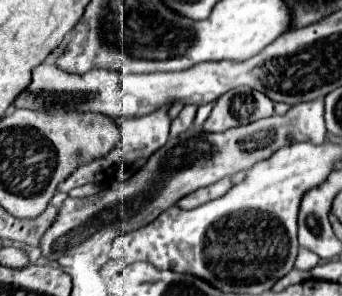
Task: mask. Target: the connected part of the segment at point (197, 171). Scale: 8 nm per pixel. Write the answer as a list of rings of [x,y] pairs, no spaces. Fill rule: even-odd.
[[[310,100],[310,102],[302,102],[296,104],[288,110],[286,116],[270,116],[270,118],[262,118],[258,122],[250,122],[246,126],[236,126],[230,128],[226,132],[220,134],[206,134],[206,132],[198,132],[192,134],[188,138],[186,134],[180,134],[176,138],[170,138],[160,150],[156,150],[148,162],[128,180],[124,182],[114,182],[110,188],[94,194],[94,196],[84,196],[84,198],[66,198],[64,204],[60,206],[54,222],[48,226],[48,230],[44,232],[44,236],[40,238],[40,250],[42,256],[50,262],[58,262],[62,256],[70,254],[78,254],[78,252],[88,252],[94,248],[100,248],[108,242],[112,242],[116,236],[122,236],[130,230],[138,230],[146,224],[150,224],[158,214],[162,214],[164,210],[168,210],[170,206],[174,206],[180,198],[184,198],[186,194],[202,188],[202,186],[210,186],[214,182],[218,182],[224,176],[232,176],[240,170],[248,170],[252,168],[256,162],[270,158],[278,148],[286,146],[286,144],[294,144],[294,142],[312,142],[312,144],[322,144],[326,140],[326,126],[324,126],[324,100]]]

